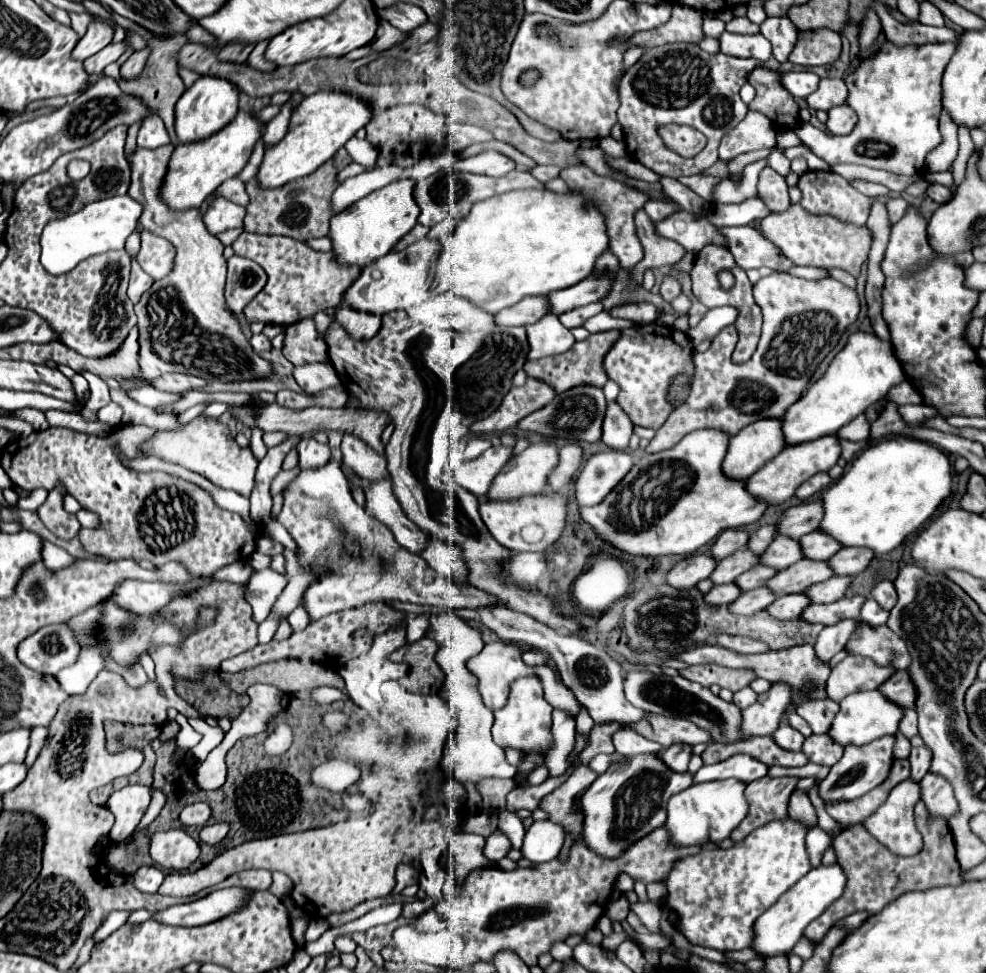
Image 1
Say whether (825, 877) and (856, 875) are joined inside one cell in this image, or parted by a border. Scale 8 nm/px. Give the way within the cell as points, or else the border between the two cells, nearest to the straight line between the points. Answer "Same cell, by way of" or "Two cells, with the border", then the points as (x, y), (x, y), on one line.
Two cells, with the border (804, 938), (805, 929), (809, 926), (809, 923), (817, 920), (817, 917), (820, 917), (844, 893), (847, 876), (841, 865), (837, 862)

